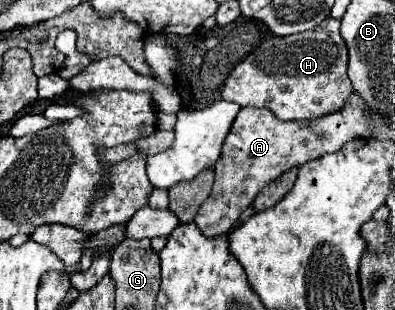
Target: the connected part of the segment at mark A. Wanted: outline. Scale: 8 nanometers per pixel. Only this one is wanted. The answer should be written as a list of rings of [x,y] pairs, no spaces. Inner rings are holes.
[[[352,92],[348,104],[334,114],[312,120],[278,120],[266,108],[242,108],[224,140],[222,156],[214,168],[216,178],[210,196],[200,206],[194,224],[206,238],[228,234],[238,222],[240,214],[252,204],[256,194],[272,180],[294,166],[302,166],[328,152],[338,152],[346,142],[356,138],[370,138],[368,116],[364,116],[362,98]]]

